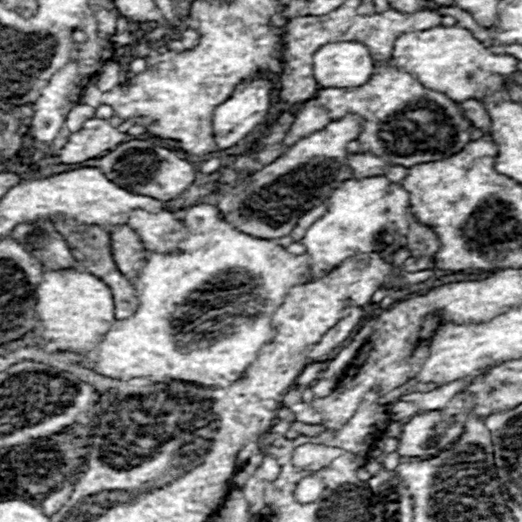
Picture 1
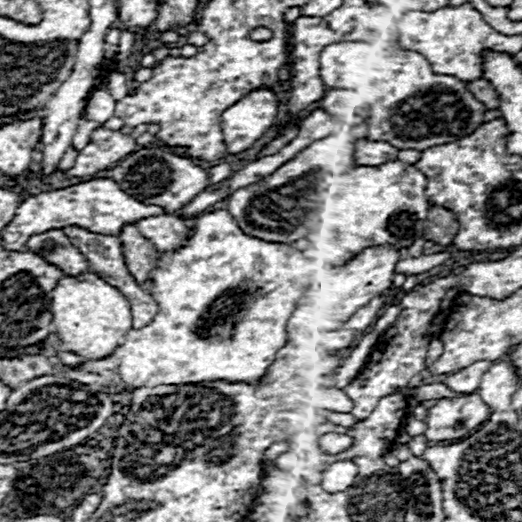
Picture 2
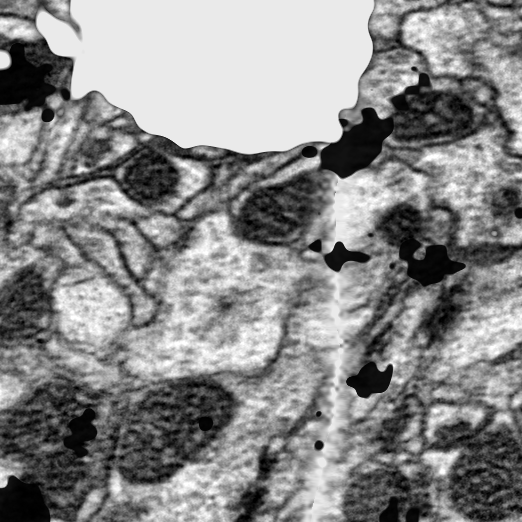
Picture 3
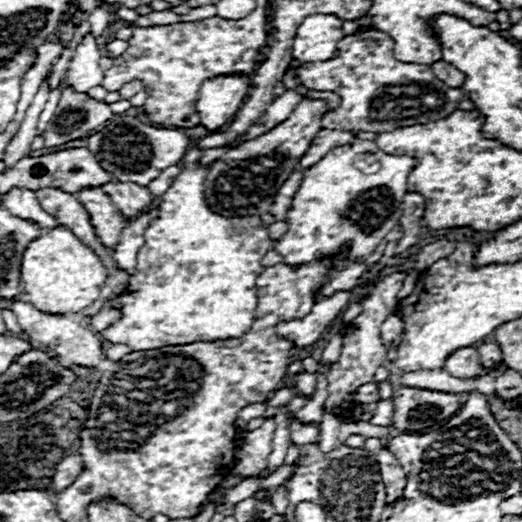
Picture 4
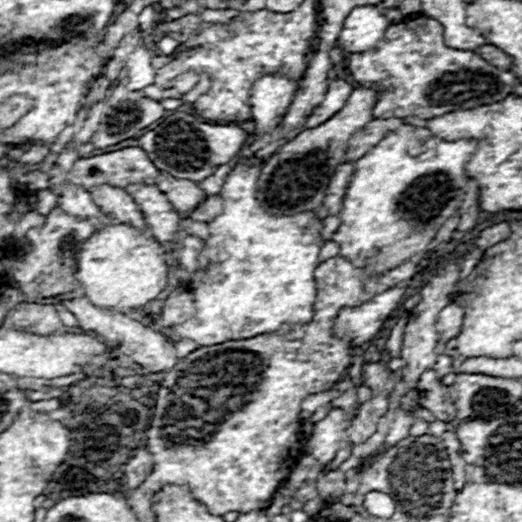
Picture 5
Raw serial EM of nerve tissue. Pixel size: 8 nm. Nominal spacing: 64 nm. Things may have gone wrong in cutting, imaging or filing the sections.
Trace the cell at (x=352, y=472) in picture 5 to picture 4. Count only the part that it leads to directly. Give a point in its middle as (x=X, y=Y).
(x=281, y=500)

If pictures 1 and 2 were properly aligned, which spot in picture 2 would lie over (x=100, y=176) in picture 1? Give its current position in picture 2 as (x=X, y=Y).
(x=111, y=187)

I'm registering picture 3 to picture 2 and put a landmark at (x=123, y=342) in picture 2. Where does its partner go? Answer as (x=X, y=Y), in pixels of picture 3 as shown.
(x=124, y=342)

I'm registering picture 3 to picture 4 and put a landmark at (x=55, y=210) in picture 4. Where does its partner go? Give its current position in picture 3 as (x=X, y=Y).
(x=81, y=238)

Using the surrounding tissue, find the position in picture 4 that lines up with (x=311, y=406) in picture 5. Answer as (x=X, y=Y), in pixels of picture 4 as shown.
(x=246, y=414)

